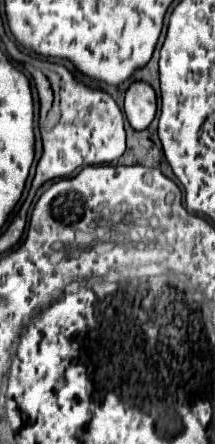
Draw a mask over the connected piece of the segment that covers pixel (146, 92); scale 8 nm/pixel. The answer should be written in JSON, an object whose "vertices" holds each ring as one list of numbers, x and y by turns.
{"vertices":[[132,82,126,90,124,112,134,130,144,130,156,116,156,94,146,82]]}

